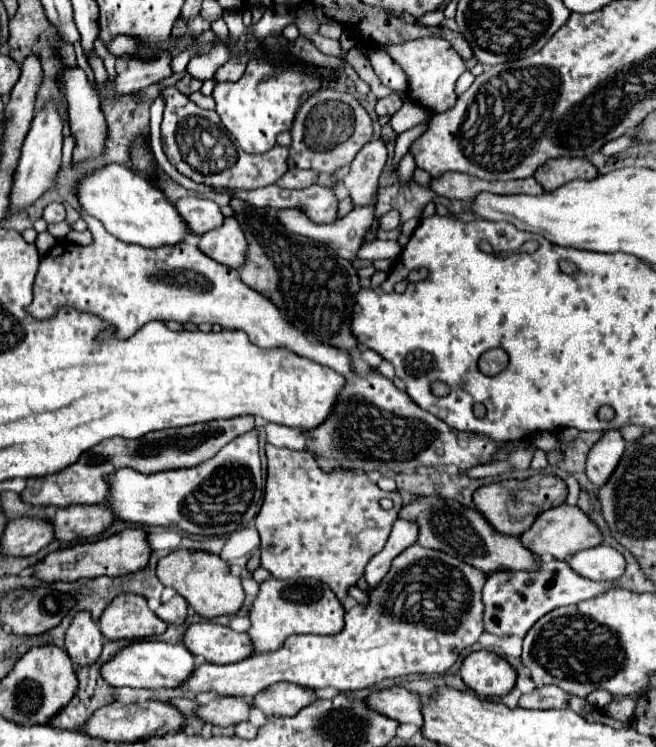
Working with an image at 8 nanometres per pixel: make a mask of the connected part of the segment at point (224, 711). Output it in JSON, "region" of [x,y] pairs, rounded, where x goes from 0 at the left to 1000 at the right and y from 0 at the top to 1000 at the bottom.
{"region":[[[335,932],[329,937],[323,937],[314,945],[302,948],[302,959],[311,961],[320,969],[332,969],[332,972],[351,972],[351,969],[366,969],[375,967],[381,961],[381,950],[384,942],[372,934],[363,932]]]}

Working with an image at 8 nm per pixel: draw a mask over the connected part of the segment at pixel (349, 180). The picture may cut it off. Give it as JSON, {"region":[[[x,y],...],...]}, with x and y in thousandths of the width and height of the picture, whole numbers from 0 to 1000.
{"region":[[[579,185],[555,193],[555,198],[543,206],[530,233],[521,241],[540,268],[540,276],[564,273],[570,268],[576,238],[588,222],[588,214],[591,198],[588,190]]]}

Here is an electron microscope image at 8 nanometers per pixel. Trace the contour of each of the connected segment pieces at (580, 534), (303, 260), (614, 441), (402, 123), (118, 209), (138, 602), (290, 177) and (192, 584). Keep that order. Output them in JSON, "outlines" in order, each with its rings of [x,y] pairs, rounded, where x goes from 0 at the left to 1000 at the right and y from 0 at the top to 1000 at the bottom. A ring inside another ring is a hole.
{"outlines":[[[[860,672],[841,683],[826,685],[817,693],[817,699],[811,701],[811,707],[793,718],[793,726],[820,744],[841,744],[848,750],[863,750],[884,736],[915,731],[918,728],[918,712],[899,696],[899,691],[890,688],[881,677],[869,677]]],[[[354,265],[351,276],[360,281],[360,295],[369,300],[378,321],[378,345],[366,361],[369,378],[415,402],[430,423],[473,455],[537,471],[546,455],[534,434],[543,394],[552,386],[540,353],[518,345],[497,327],[436,308],[418,286],[405,286],[399,278],[375,273],[366,265]]],[[[942,576],[921,578],[918,586],[902,597],[893,613],[893,635],[902,643],[902,648],[918,651],[927,643],[948,605],[951,605],[951,589],[945,578]]],[[[616,137],[613,145],[595,158],[595,169],[604,179],[613,179],[637,166],[646,166],[652,158],[652,150],[646,145],[637,145],[637,139],[628,137]]],[[[165,220],[155,228],[146,228],[140,236],[122,244],[119,262],[125,278],[137,289],[149,292],[168,313],[189,324],[213,327],[220,332],[244,332],[274,327],[284,316],[296,316],[280,295],[274,295],[274,284],[268,284],[253,260],[223,236],[213,236],[192,222]]],[[[210,795],[177,798],[165,809],[159,822],[152,825],[149,835],[152,835],[152,843],[155,843],[162,857],[216,857],[216,854],[229,854],[229,851],[241,851],[241,849],[253,846],[253,833],[244,830],[238,822],[232,822],[226,817],[223,801],[210,798]]],[[[439,228],[427,241],[424,241],[424,249],[430,252],[470,252],[476,246],[485,244],[485,233],[476,230],[476,228]]],[[[265,736],[241,750],[238,771],[250,784],[262,784],[274,798],[280,798],[284,806],[299,817],[299,822],[314,830],[341,822],[360,822],[372,809],[372,790],[366,774],[354,768],[351,758],[335,744],[320,739]]]]}

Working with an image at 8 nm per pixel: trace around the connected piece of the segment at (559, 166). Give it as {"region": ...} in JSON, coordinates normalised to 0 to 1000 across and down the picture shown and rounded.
{"region":[[[893,212],[835,214],[814,233],[817,244],[832,257],[841,257],[841,254],[848,254],[848,252],[854,252],[854,249],[860,249],[863,244],[872,244],[872,241],[905,241],[909,236],[912,236],[912,228]]]}

